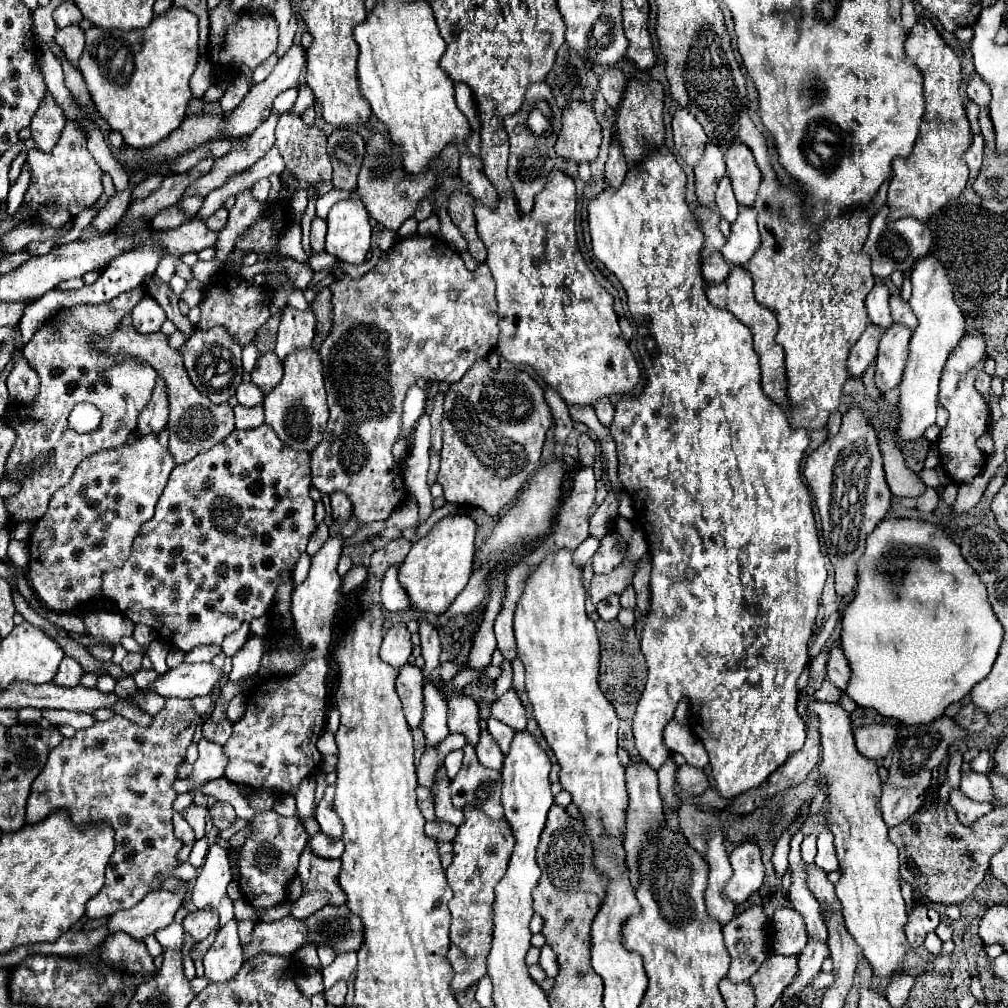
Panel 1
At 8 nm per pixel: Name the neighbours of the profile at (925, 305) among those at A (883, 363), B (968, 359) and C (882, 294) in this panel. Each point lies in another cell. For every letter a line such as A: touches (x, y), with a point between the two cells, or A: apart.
A: touches (907, 358)
B: touches (945, 362)
C: apart

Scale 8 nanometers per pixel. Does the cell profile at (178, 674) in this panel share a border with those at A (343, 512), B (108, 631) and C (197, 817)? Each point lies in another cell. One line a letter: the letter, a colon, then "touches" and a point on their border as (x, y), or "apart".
A: apart
B: apart
C: apart

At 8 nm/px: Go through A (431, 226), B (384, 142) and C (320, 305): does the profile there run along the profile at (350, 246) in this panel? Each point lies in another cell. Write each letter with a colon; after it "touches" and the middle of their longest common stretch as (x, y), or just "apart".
A: apart
B: touches (365, 207)
C: apart

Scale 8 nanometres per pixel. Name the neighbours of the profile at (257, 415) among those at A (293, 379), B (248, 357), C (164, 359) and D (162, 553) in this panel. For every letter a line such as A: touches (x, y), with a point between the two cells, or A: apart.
A: touches (264, 412)
B: apart
C: touches (233, 418)
D: touches (249, 429)

